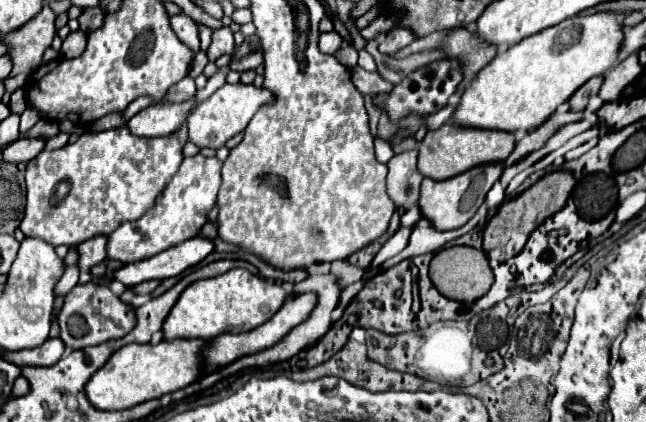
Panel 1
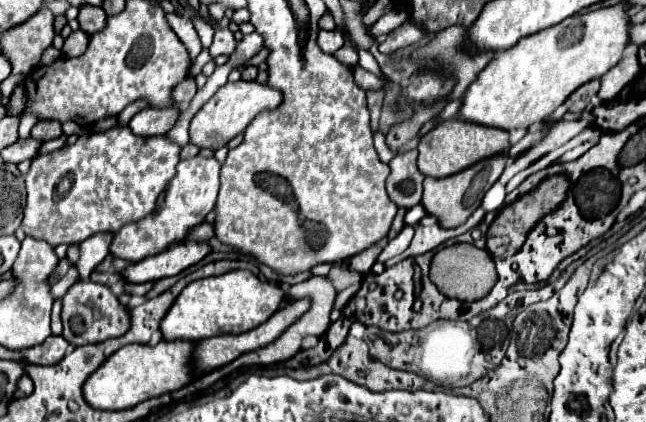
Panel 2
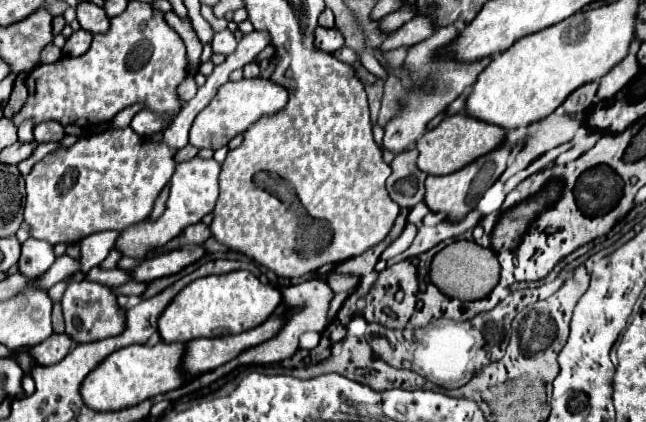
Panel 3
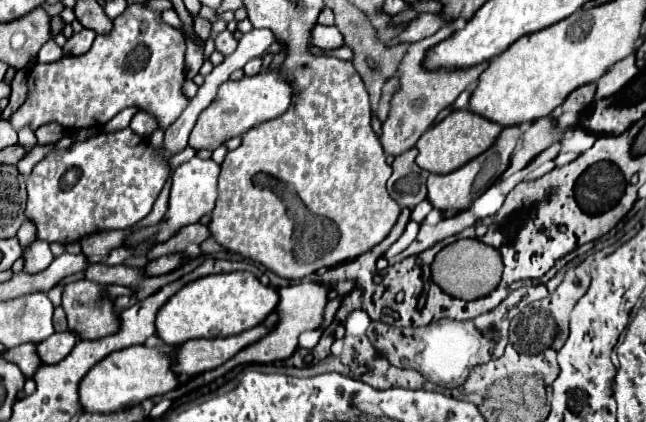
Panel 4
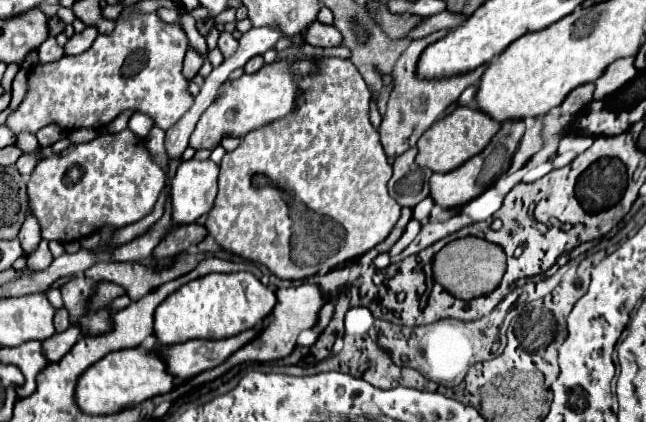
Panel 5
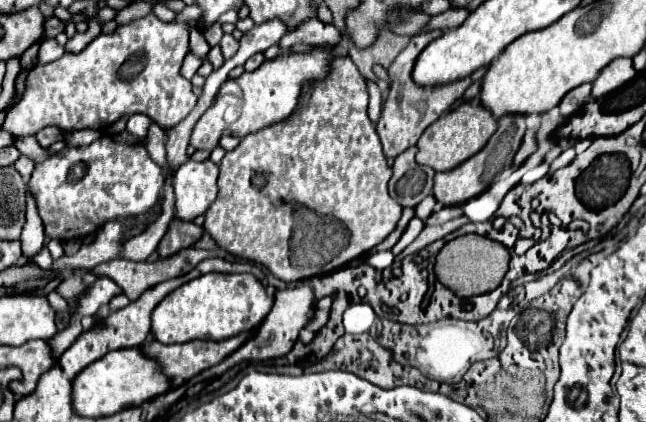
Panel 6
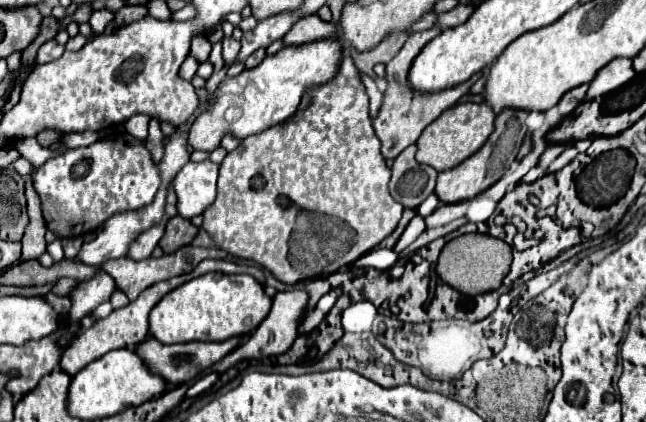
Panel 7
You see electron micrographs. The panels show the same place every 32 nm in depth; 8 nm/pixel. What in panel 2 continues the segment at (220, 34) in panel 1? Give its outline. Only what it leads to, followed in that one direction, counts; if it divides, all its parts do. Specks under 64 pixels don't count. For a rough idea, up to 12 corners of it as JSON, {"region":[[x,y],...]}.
{"region":[[216,30],[210,46],[212,58],[218,54],[232,54],[236,48],[234,34]]}

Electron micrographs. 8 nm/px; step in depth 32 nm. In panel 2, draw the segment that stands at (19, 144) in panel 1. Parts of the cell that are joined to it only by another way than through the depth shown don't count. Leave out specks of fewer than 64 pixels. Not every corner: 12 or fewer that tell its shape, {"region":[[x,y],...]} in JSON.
{"region":[[18,140],[4,148],[2,160],[20,164],[34,158],[40,142]]}

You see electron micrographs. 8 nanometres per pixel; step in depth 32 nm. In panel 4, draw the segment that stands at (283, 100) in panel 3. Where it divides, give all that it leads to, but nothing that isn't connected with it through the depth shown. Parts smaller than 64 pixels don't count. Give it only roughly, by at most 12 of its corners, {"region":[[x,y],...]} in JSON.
{"region":[[280,68],[228,80],[200,114],[190,146],[224,140],[282,116],[292,86]]}

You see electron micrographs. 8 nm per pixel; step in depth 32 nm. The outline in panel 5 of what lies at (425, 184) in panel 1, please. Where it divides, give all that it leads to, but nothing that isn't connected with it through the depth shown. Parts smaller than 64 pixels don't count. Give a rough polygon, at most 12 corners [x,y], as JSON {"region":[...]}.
{"region":[[486,152],[448,174],[432,174],[430,196],[460,208],[480,196]]}

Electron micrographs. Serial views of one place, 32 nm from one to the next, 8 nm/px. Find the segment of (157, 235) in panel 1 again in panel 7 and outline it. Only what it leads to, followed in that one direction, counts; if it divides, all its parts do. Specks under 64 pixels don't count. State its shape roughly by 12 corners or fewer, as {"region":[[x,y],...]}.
{"region":[[188,162],[172,182],[182,218],[216,198],[218,164]]}

